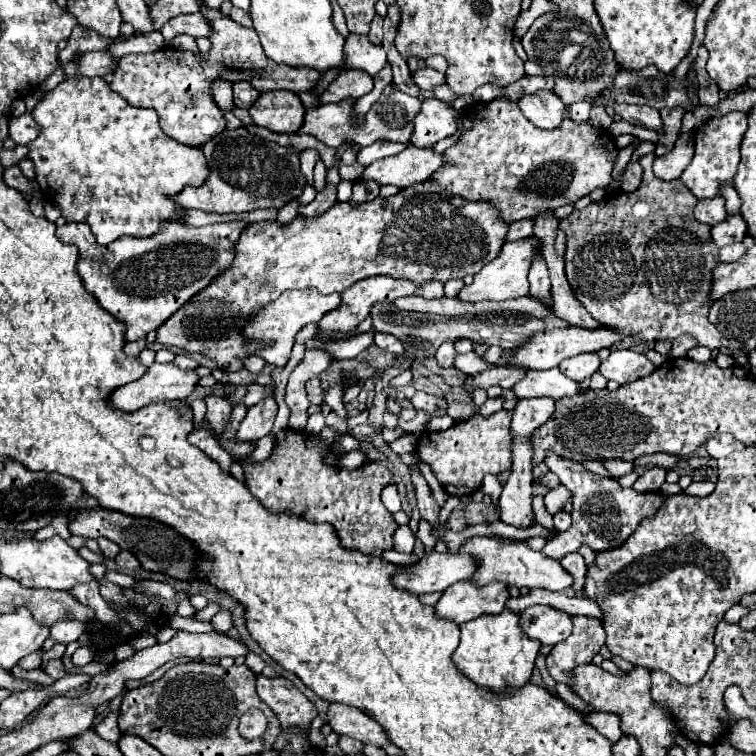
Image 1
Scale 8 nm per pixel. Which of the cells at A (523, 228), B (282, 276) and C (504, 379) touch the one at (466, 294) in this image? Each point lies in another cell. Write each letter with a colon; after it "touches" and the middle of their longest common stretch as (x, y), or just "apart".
A: touches (519, 239)
B: touches (490, 261)
C: apart

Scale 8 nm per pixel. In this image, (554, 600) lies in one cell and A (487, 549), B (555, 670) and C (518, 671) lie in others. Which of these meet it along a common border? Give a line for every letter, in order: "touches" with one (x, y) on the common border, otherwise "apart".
A: touches (550, 590)
B: touches (588, 617)
C: touches (512, 611)

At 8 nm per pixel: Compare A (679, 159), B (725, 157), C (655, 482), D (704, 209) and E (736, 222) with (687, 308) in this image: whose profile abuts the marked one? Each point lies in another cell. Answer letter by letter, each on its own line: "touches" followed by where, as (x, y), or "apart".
A: touches (663, 179)
B: touches (688, 189)
C: apart
D: touches (696, 218)
E: touches (711, 239)

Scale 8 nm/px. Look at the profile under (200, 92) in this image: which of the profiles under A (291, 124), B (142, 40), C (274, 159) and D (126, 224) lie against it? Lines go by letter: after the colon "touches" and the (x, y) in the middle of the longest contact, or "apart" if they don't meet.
A: touches (280, 90)
B: touches (141, 53)
C: touches (213, 137)
D: touches (157, 116)

